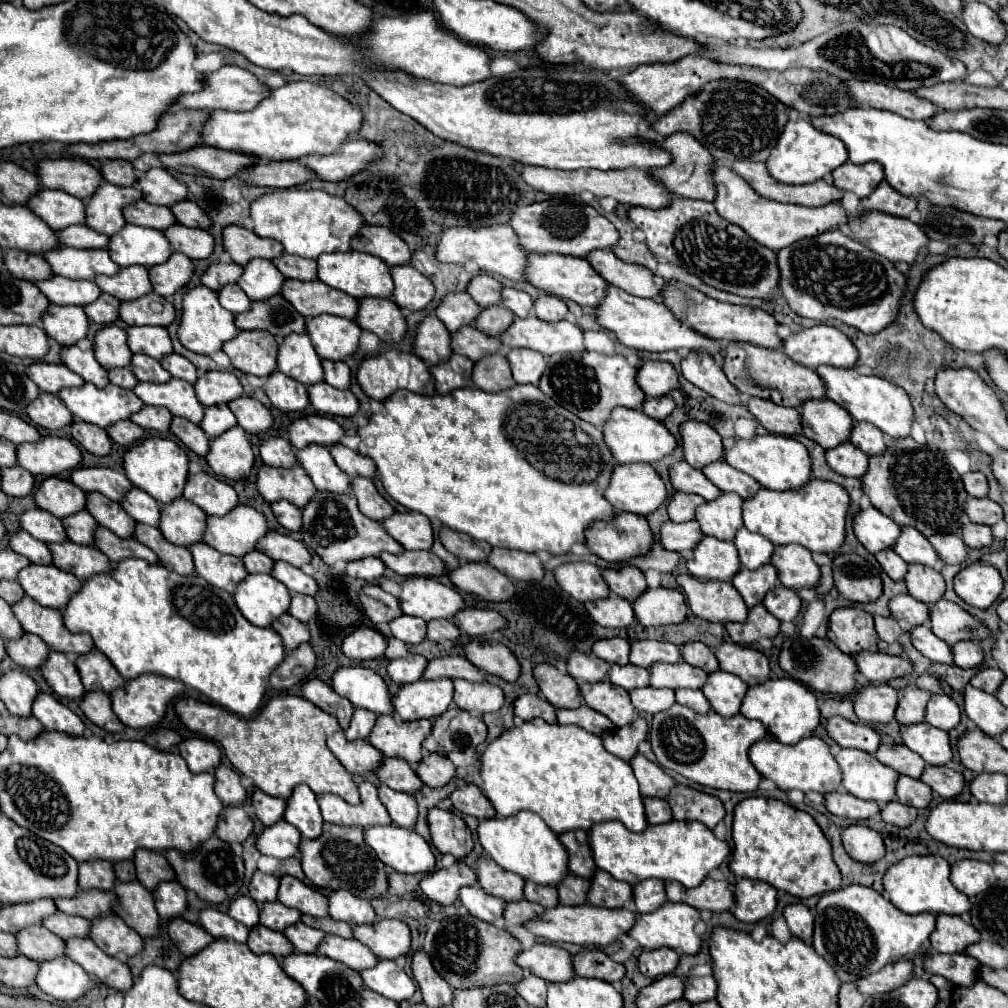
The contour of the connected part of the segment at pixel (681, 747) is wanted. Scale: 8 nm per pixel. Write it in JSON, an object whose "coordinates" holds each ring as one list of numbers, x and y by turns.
{"coordinates":[[674,703,670,709,654,715,648,737,656,761,664,769,672,769,704,787,744,793,758,789,762,777,748,759,750,745,766,737,766,729,758,721,744,719,740,713,732,717,722,717,716,711,696,713,690,707]]}

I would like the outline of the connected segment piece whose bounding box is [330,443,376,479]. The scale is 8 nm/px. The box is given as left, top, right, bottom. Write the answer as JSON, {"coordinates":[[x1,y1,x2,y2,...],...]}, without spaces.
{"coordinates":[[334,443,334,447,330,447,330,453,336,461,336,465,352,479,354,475,362,475,362,477,374,477,374,461,370,461,370,457,360,455,358,451,348,449,342,443]]}

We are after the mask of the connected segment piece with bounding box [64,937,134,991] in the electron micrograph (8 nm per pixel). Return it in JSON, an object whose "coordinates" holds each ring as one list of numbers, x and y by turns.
{"coordinates":[[70,937,64,941,64,953,76,961,86,973,96,977,100,983,126,991,132,985,132,973,126,963,106,955,92,939]]}

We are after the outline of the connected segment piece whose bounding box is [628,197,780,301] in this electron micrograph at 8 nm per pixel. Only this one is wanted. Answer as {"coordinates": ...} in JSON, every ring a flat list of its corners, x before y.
{"coordinates":[[672,197,672,205,664,209,632,207,628,219,644,231,648,249,660,261,664,259,680,265,710,287,764,301,778,293,780,269,776,253,750,239,738,225,722,219,712,203]]}

